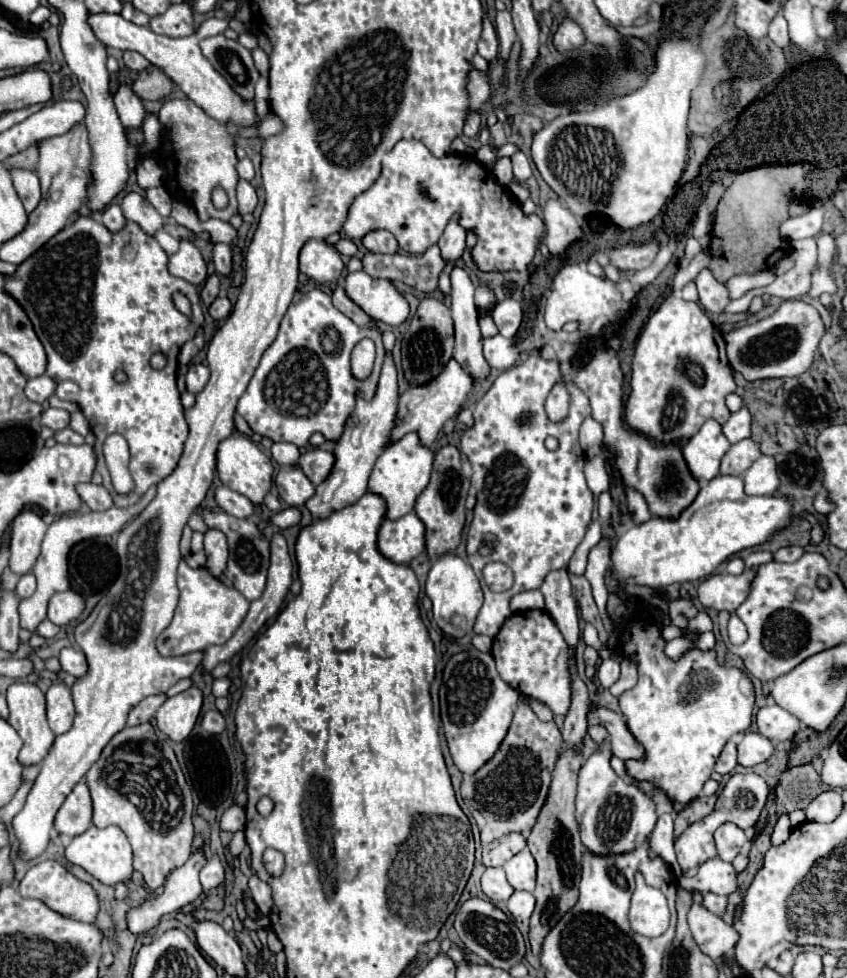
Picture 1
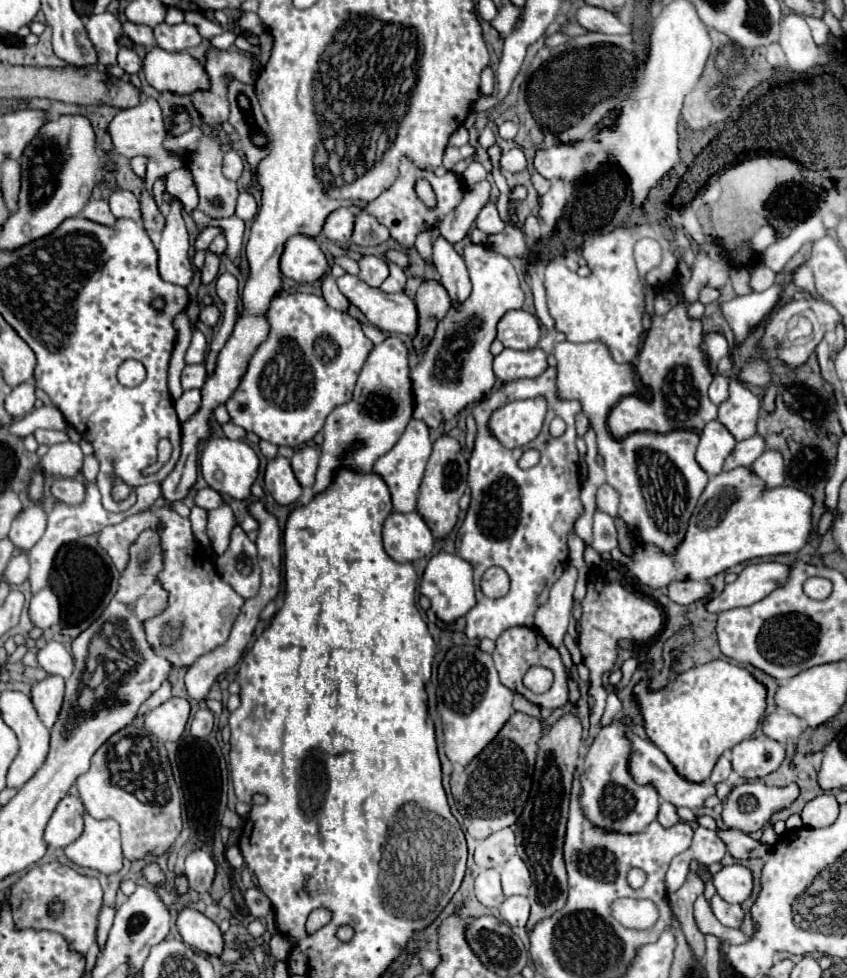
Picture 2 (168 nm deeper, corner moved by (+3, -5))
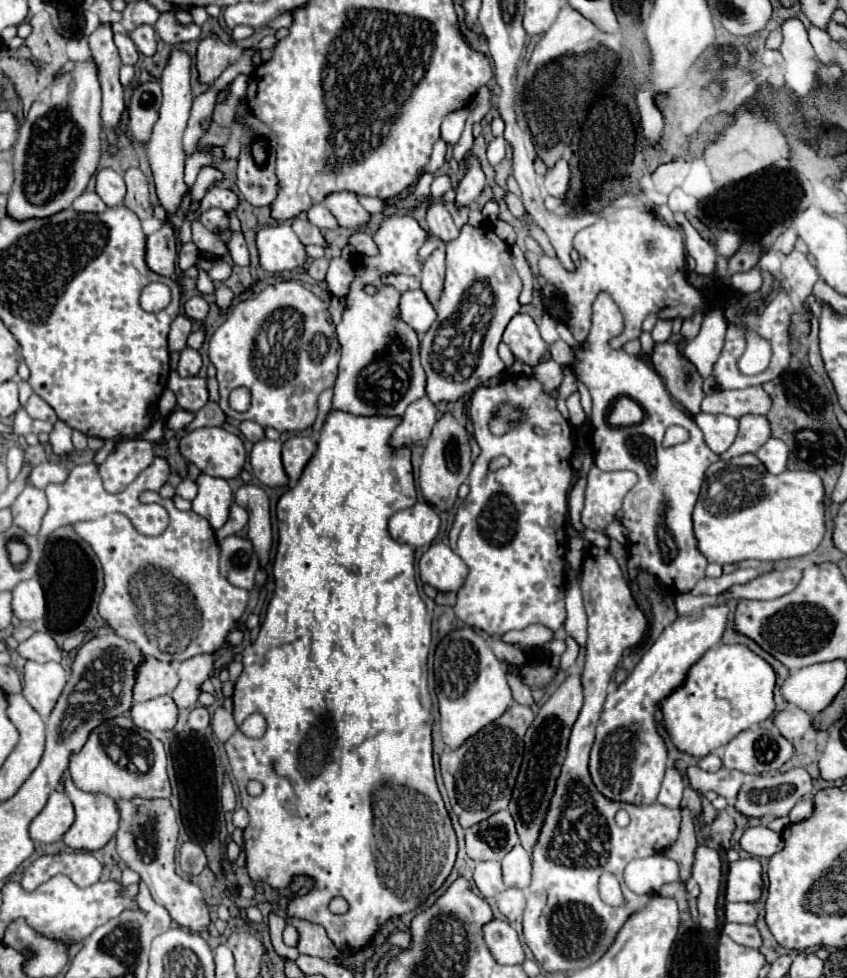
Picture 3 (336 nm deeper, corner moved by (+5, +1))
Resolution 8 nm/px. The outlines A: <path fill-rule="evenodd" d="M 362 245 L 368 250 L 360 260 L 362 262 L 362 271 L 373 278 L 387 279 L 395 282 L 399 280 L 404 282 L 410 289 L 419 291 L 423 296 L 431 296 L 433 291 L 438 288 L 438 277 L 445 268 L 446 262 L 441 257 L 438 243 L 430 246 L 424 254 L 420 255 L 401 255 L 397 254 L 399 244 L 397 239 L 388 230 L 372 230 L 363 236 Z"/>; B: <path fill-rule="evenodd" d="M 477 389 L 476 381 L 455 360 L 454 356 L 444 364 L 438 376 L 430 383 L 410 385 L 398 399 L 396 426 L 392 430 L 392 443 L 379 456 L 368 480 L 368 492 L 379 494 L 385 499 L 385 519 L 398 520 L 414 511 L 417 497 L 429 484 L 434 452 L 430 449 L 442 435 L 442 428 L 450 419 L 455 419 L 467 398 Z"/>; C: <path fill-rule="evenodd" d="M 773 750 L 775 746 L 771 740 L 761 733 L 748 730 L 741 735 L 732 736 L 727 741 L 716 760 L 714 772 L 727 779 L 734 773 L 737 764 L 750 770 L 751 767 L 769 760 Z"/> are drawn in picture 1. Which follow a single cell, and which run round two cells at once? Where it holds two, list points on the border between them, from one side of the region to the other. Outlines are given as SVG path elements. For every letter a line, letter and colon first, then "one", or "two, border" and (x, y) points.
A: two, border (368, 251), (382, 253), (396, 253)
B: two, border (392, 442), (409, 431), (414, 431), (420, 441), (429, 447)
C: two, border (741, 735), (736, 745), (738, 763)

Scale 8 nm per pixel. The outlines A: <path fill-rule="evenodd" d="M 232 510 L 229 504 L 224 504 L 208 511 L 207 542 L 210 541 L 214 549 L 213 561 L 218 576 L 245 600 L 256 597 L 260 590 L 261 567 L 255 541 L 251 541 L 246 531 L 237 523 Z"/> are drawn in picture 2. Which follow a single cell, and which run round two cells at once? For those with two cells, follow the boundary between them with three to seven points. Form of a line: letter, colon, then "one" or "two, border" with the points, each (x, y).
A: two, border (237, 523), (231, 529), (225, 551), (214, 557)

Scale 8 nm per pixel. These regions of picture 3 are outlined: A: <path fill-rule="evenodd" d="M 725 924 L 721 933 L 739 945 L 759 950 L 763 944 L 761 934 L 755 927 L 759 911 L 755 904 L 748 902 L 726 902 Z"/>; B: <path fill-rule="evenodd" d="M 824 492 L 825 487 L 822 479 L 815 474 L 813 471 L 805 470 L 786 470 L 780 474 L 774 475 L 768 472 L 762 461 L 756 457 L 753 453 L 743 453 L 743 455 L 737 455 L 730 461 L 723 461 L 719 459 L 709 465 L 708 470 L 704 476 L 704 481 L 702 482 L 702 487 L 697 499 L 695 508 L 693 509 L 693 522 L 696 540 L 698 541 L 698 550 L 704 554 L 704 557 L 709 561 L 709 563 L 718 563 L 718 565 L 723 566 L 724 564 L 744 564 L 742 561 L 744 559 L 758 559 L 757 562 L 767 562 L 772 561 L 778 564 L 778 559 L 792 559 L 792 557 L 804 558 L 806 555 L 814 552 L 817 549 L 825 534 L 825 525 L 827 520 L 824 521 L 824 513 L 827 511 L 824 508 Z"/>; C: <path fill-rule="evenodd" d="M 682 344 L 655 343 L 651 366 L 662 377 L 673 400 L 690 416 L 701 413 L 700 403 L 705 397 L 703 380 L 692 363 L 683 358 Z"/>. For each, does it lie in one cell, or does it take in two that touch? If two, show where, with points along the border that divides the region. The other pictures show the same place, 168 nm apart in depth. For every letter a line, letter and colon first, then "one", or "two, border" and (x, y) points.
A: two, border (726, 922), (740, 923), (754, 925)
B: one
C: one

